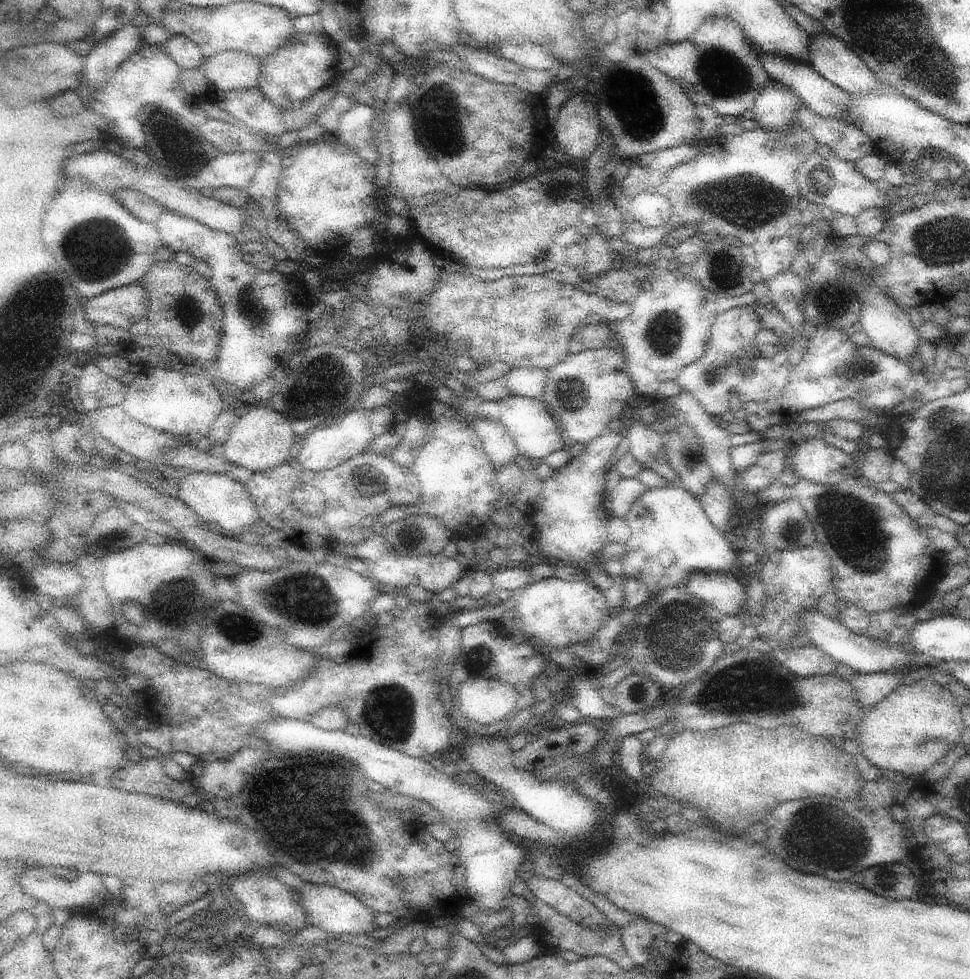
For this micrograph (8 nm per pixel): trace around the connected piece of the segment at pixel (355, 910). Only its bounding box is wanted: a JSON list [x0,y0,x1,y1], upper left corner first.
[298,884,383,936]

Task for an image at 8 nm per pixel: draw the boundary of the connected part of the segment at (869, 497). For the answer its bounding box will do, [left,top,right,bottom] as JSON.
[735,478,949,613]

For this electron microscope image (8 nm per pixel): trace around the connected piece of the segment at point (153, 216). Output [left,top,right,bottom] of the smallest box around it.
[114,188,163,224]

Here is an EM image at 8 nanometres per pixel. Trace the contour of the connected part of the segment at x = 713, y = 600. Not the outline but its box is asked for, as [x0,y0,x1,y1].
[685,571,747,616]

